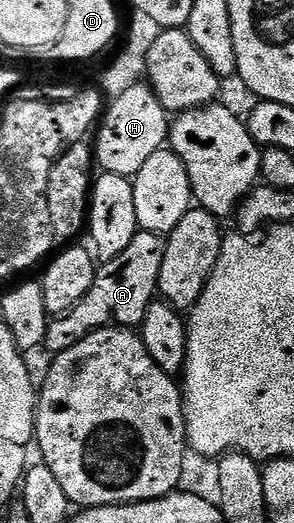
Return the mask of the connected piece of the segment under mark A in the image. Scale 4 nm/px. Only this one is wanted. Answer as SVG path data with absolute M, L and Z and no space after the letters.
M138 231L137 237L119 254L119 258L104 261L98 267L97 277L87 290L87 294L78 304L63 316L50 319L49 329L44 347L52 354L71 350L83 338L101 328L127 328L136 329L145 320L150 304L158 295L157 283L159 270L163 266L165 253L165 236L157 236L153 232Z

